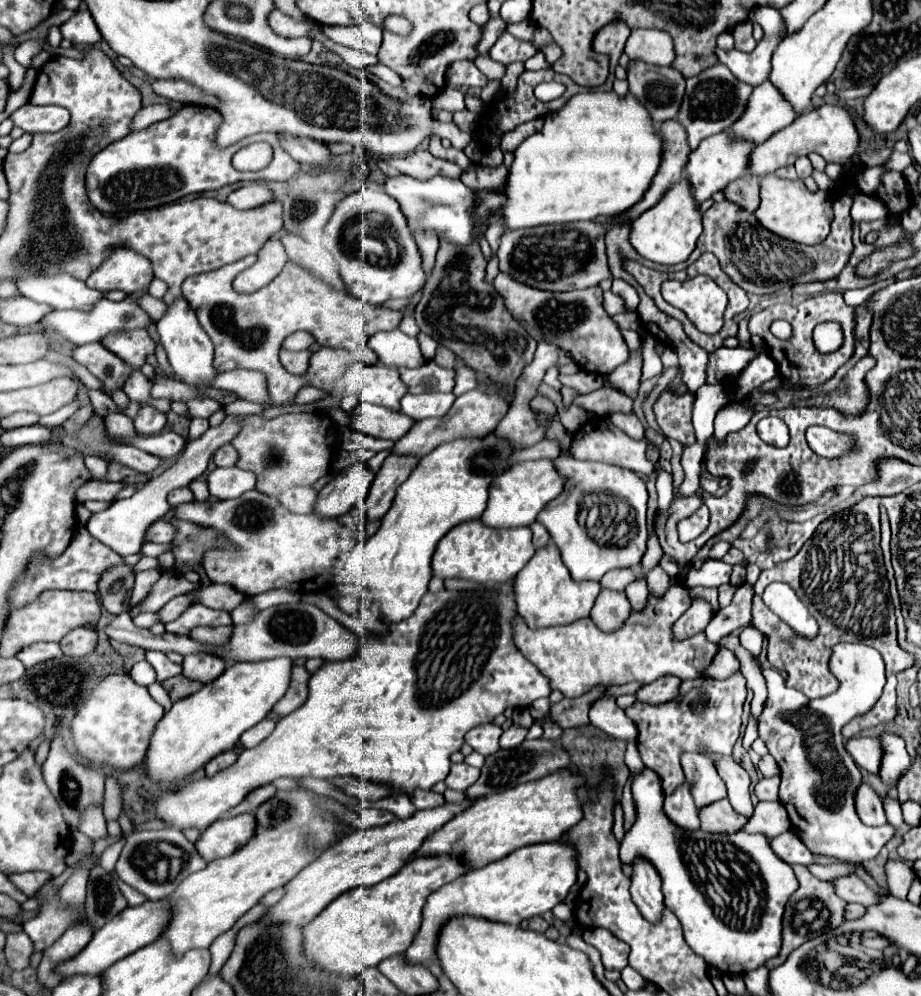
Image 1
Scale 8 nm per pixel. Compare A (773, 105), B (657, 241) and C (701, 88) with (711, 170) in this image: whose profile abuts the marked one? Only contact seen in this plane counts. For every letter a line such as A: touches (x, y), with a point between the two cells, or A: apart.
A: touches (739, 137)
B: touches (691, 190)
C: touches (707, 138)

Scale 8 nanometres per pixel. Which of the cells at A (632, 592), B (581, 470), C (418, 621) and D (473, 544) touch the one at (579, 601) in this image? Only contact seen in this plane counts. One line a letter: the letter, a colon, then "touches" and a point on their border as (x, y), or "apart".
A: apart
B: touches (567, 567)
C: touches (513, 597)
D: touches (525, 564)

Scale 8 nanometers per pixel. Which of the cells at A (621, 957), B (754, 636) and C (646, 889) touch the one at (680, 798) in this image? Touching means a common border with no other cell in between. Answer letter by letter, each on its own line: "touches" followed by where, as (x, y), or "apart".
A: apart
B: apart
C: apart

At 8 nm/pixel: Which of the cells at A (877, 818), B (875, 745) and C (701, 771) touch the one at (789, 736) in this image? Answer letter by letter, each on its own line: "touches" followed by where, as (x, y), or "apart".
A: touches (858, 815)
B: touches (851, 755)
C: apart

